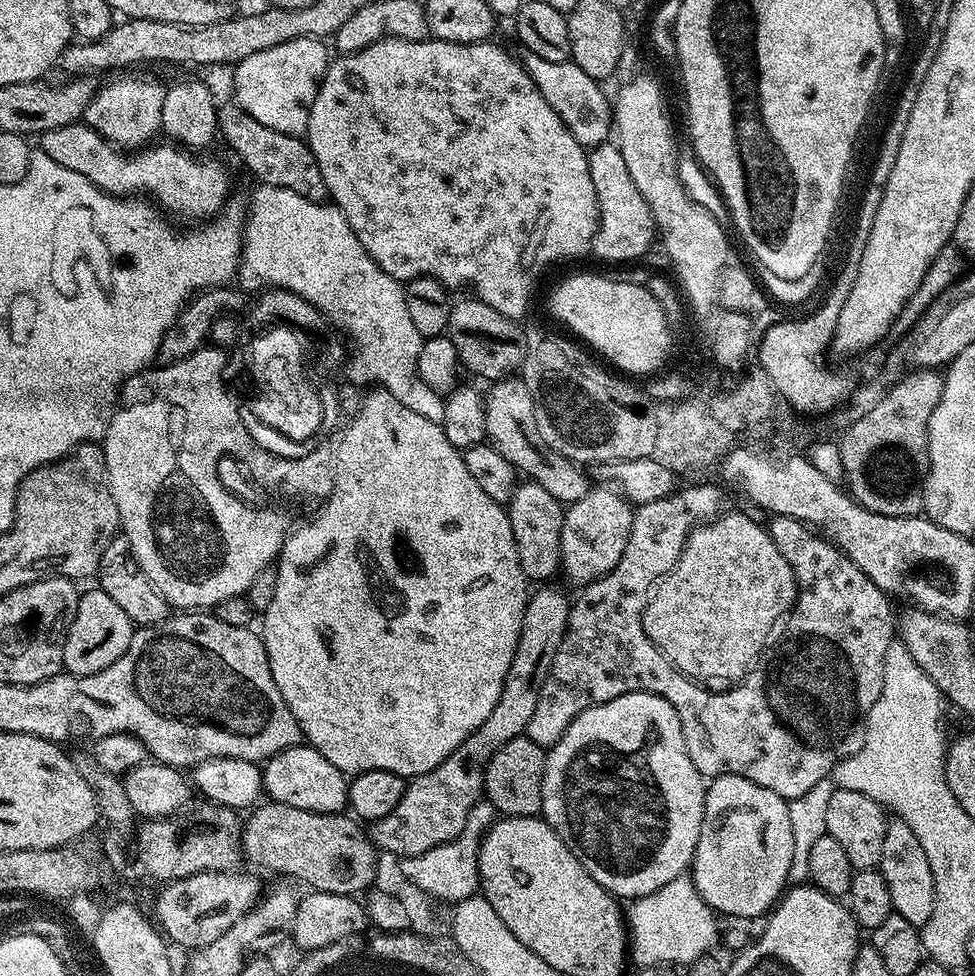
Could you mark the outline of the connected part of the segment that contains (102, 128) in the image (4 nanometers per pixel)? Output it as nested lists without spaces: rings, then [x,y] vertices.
[[[112,80],[92,97],[84,111],[83,123],[89,124],[102,139],[121,150],[139,150],[161,135],[165,91],[165,85],[155,84],[152,80]]]

